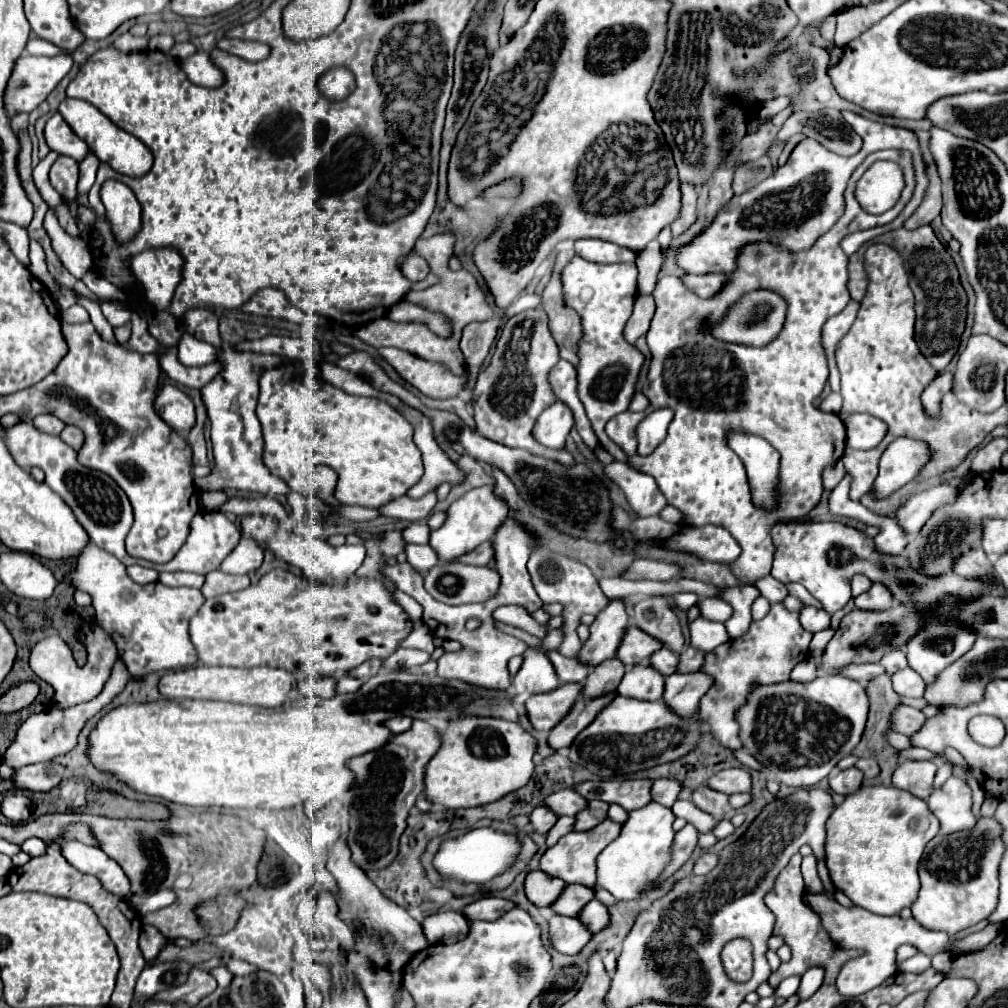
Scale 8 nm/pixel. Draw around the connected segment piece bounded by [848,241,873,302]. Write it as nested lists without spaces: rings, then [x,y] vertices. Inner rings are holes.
[[[869,241],[862,245],[862,248],[850,256],[850,264],[848,264],[848,274],[850,274],[850,280],[848,280],[848,290],[850,290],[850,296],[852,300],[860,302],[864,292],[866,292],[866,274],[864,274],[864,268],[862,268],[862,256],[864,256],[864,250],[867,250],[873,241]]]

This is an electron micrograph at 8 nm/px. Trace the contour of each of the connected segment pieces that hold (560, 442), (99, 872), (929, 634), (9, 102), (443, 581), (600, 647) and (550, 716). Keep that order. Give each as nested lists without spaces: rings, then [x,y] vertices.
[[[554,402],[548,406],[536,420],[534,426],[534,438],[546,446],[546,448],[564,448],[564,442],[568,438],[568,432],[574,424],[572,412],[562,404]]]
[[[64,842],[62,844],[62,854],[64,858],[78,868],[84,874],[92,874],[96,876],[102,886],[116,894],[118,898],[128,898],[132,896],[130,892],[130,882],[126,878],[126,874],[122,872],[122,868],[108,858],[108,854],[104,854],[100,848],[92,848],[86,846],[82,842]]]
[[[932,622],[926,624],[924,630],[920,630],[908,644],[906,644],[906,656],[908,656],[908,666],[918,672],[922,676],[922,680],[926,684],[932,684],[932,678],[936,678],[936,674],[940,674],[942,670],[946,670],[952,662],[956,662],[956,658],[964,656],[972,644],[974,644],[976,636],[970,630],[960,628],[960,624],[954,622]]]
[[[24,54],[16,60],[16,66],[14,66],[14,72],[8,80],[8,86],[6,86],[6,110],[8,114],[12,116],[14,112],[32,112],[42,100],[46,100],[46,96],[56,88],[56,84],[70,72],[74,64],[72,56],[54,56],[54,58],[48,58],[48,56],[30,56],[30,54]]]
[[[436,564],[424,576],[426,592],[444,604],[470,604],[484,602],[492,598],[498,590],[500,576],[496,570],[486,566],[468,566],[468,564]]]
[[[612,600],[590,626],[590,636],[582,644],[576,660],[594,668],[616,656],[618,642],[628,626],[628,612],[620,600]]]
[[[564,684],[548,694],[530,696],[526,702],[526,714],[534,730],[550,732],[572,708],[574,700],[580,696],[582,684]]]

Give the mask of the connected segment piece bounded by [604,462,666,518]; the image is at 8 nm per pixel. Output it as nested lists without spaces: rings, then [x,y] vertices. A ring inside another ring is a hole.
[[[610,462],[604,466],[604,476],[612,480],[626,496],[630,508],[640,516],[654,516],[664,506],[666,500],[660,494],[656,482],[648,474],[640,474],[638,470],[630,468],[626,462]]]

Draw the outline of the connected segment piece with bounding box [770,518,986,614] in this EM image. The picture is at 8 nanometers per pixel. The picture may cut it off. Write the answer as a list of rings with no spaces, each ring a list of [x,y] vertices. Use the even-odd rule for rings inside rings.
[[[810,518],[782,520],[774,524],[770,536],[776,544],[772,576],[784,584],[802,584],[828,614],[838,612],[846,606],[850,596],[850,580],[854,574],[866,574],[870,580],[884,582],[896,600],[912,602],[918,608],[932,608],[940,596],[954,594],[960,598],[974,596],[984,590],[984,582],[964,580],[956,574],[944,574],[938,578],[926,578],[908,568],[904,556],[884,556],[874,550],[872,538],[842,524],[842,522],[814,522]]]

